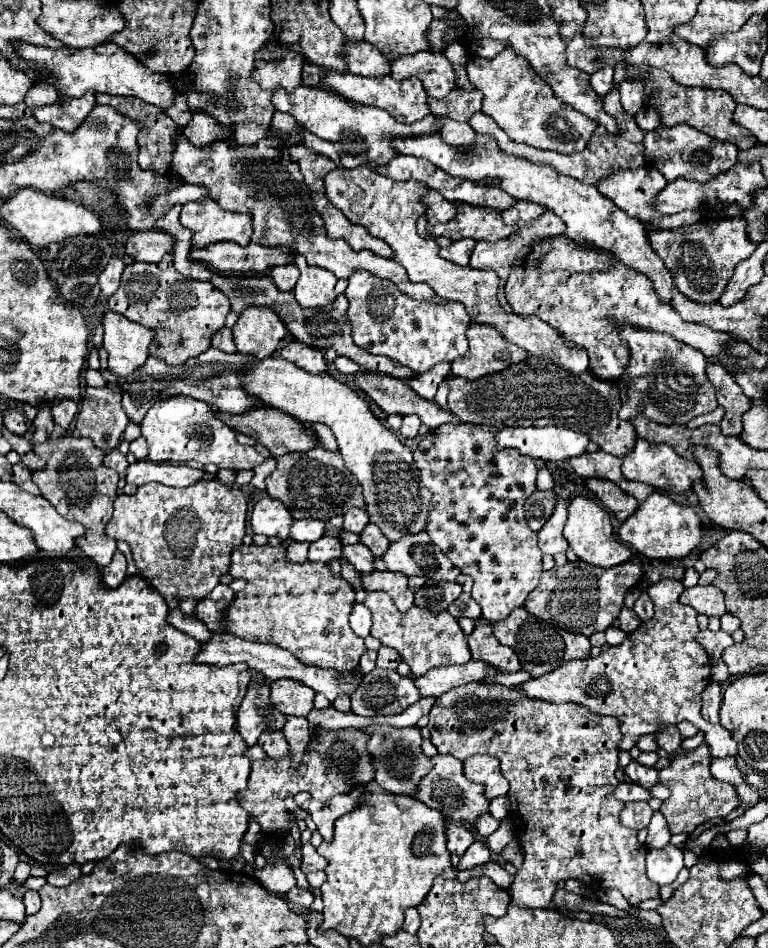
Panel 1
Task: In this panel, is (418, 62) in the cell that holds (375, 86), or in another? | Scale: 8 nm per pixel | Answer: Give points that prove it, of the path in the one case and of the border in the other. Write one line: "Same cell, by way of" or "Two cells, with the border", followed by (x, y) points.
Two cells, with the border (390, 75), (399, 81), (409, 77), (418, 77), (427, 92), (428, 98)

